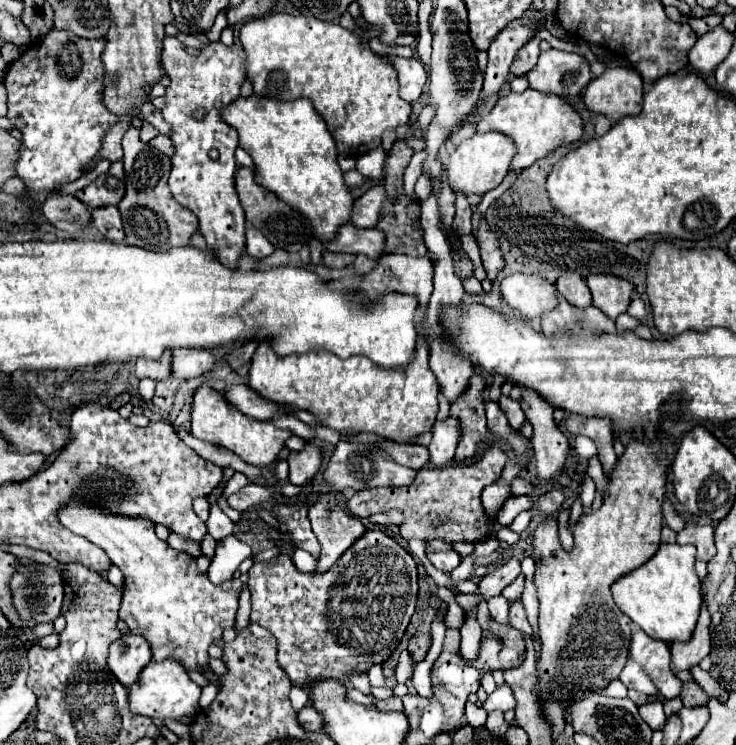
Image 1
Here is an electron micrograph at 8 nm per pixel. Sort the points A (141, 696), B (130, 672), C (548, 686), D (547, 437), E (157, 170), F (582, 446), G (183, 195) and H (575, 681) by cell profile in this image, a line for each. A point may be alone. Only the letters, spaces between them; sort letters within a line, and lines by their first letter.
A
B
C H
D
E
F
G

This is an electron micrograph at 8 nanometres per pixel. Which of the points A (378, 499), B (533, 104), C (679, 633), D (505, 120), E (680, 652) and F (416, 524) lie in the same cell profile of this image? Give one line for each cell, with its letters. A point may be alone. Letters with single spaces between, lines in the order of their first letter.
A F
B D
C
E

